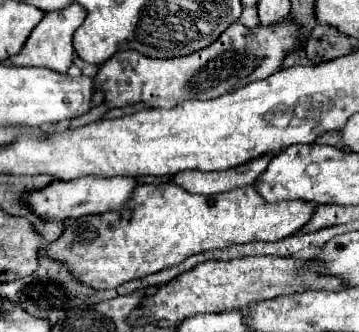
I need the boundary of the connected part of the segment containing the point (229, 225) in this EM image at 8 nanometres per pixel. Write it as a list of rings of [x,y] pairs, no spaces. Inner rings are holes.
[[[170,182],[142,184],[140,188],[136,188],[136,202],[132,200],[132,208],[128,208],[128,212],[122,212],[122,214],[106,212],[100,216],[98,214],[82,216],[82,218],[76,218],[74,222],[68,222],[64,234],[46,248],[46,254],[54,260],[64,262],[80,282],[96,290],[104,290],[104,288],[116,288],[134,278],[144,278],[148,274],[160,272],[170,266],[176,266],[192,254],[200,254],[214,248],[226,248],[228,244],[234,244],[234,242],[246,244],[256,240],[264,240],[264,242],[284,240],[286,236],[296,234],[304,224],[308,224],[312,216],[314,216],[314,206],[306,200],[292,200],[292,202],[278,202],[278,204],[266,202],[258,192],[256,182],[244,188],[234,188],[230,192],[220,192],[214,196],[192,194]]]

